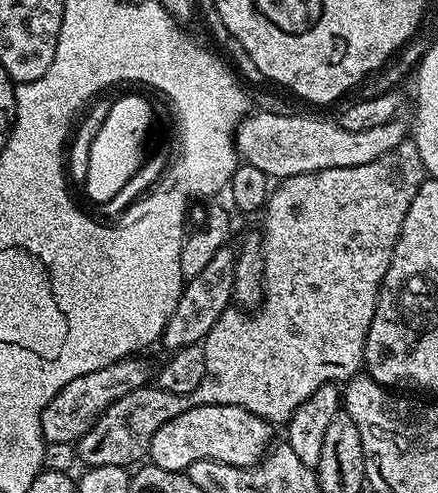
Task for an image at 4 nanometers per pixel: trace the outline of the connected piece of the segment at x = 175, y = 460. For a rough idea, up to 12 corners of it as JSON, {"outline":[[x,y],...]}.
{"outline":[[200,405],[160,425],[149,462],[185,472],[211,459],[252,467],[272,424]]}

